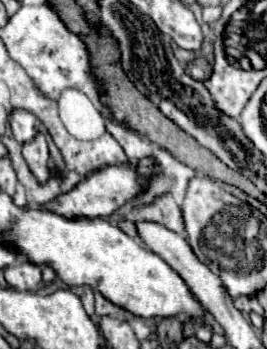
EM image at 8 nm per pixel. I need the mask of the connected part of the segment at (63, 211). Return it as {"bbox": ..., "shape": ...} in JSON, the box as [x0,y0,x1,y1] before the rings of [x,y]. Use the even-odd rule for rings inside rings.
{"bbox":[44,164,146,220],"shape":[[[118,164],[118,166],[110,166],[110,168],[102,168],[90,176],[86,176],[80,184],[76,184],[70,192],[60,194],[58,198],[50,200],[44,204],[46,210],[56,212],[68,220],[74,218],[108,218],[110,214],[114,214],[118,208],[122,208],[126,202],[134,200],[134,196],[138,196],[138,192],[146,186],[146,182],[138,182],[138,172],[134,164]]]}

